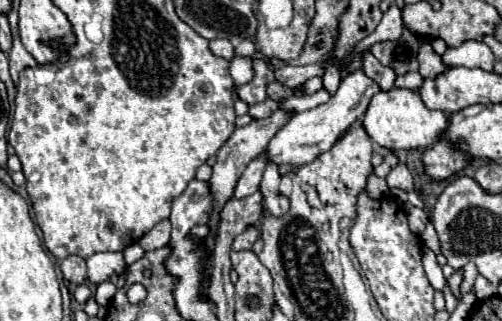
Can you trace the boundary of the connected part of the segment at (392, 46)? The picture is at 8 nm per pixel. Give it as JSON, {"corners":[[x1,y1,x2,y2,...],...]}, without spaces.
{"corners":[[403,29,403,35,397,41,383,41,371,47,371,53,383,63,391,67,397,75,405,75,409,71,417,71,417,51,423,45,423,39,409,29]]}

